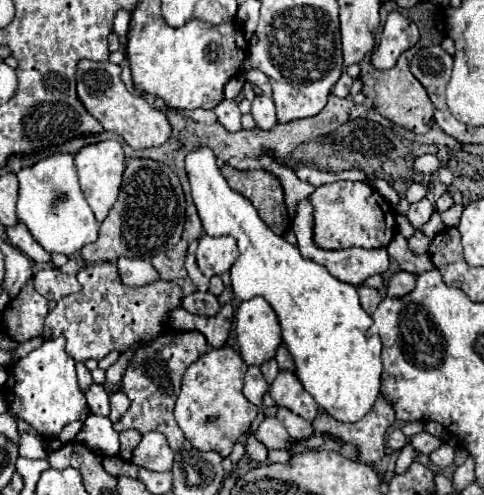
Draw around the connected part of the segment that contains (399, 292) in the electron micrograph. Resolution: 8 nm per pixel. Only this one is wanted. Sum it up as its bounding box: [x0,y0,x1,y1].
[386,270,416,298]

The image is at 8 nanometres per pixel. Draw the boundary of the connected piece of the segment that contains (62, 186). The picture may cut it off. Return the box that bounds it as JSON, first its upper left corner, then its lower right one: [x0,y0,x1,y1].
[18,152,100,256]

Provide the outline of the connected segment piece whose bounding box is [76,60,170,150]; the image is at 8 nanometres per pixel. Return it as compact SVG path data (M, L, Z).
M80 60L78 70L76 70L76 92L78 92L78 100L102 124L104 130L110 130L110 132L122 136L136 150L160 146L170 136L170 124L168 124L164 112L156 110L142 96L134 96L124 88L124 84L120 80L118 64Z

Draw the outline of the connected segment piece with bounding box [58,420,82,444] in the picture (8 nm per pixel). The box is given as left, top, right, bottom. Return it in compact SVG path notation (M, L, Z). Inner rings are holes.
M76 420L76 422L72 422L72 424L68 424L62 432L60 432L60 436L58 436L58 440L64 444L64 442L70 442L70 440L74 440L74 436L78 434L78 430L82 430L82 424Z

